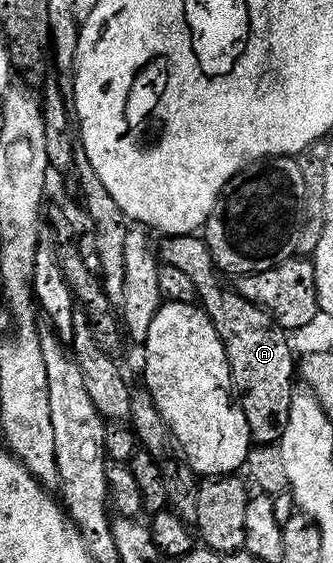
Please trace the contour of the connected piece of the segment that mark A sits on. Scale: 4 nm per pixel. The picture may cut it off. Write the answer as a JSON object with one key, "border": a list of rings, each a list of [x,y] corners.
{"border":[[[197,233],[172,234],[163,237],[161,241],[162,243],[160,241],[157,243],[156,249],[163,267],[180,268],[180,272],[185,272],[191,277],[198,289],[201,305],[210,315],[212,324],[224,344],[230,365],[230,375],[234,381],[236,401],[242,407],[244,420],[248,420],[251,439],[259,446],[273,446],[281,443],[284,432],[288,429],[288,416],[292,416],[292,400],[296,393],[296,385],[294,386],[296,358],[294,362],[294,350],[290,347],[289,340],[286,339],[289,338],[287,331],[283,330],[266,310],[244,300],[244,296],[240,296],[233,285],[226,286],[227,279],[219,270],[205,237]]]}

